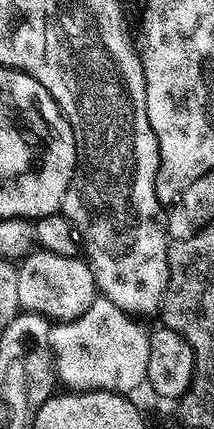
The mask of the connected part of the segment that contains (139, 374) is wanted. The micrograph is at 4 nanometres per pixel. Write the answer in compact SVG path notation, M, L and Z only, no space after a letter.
M97 296L82 316L73 322L60 322L51 328L51 352L55 372L68 391L110 390L112 394L130 395L147 382L147 369L153 343L138 326L136 319L113 300Z

